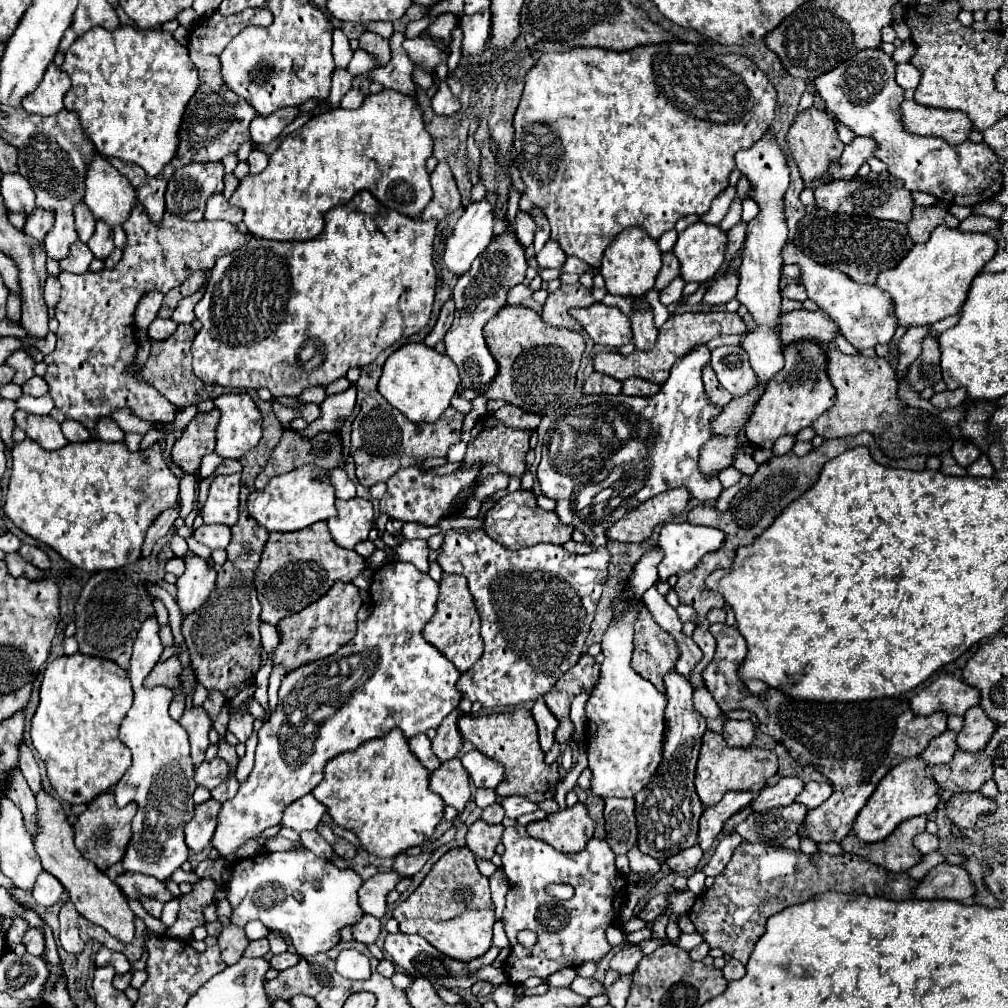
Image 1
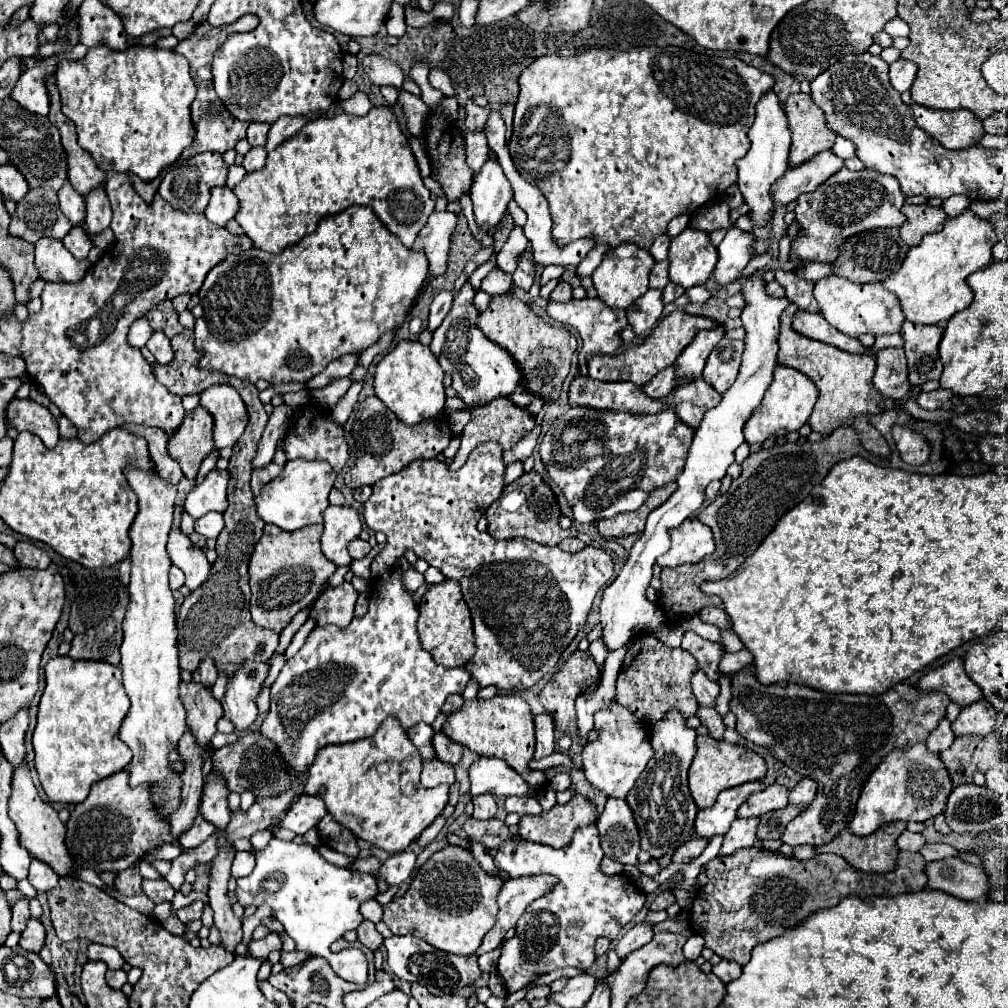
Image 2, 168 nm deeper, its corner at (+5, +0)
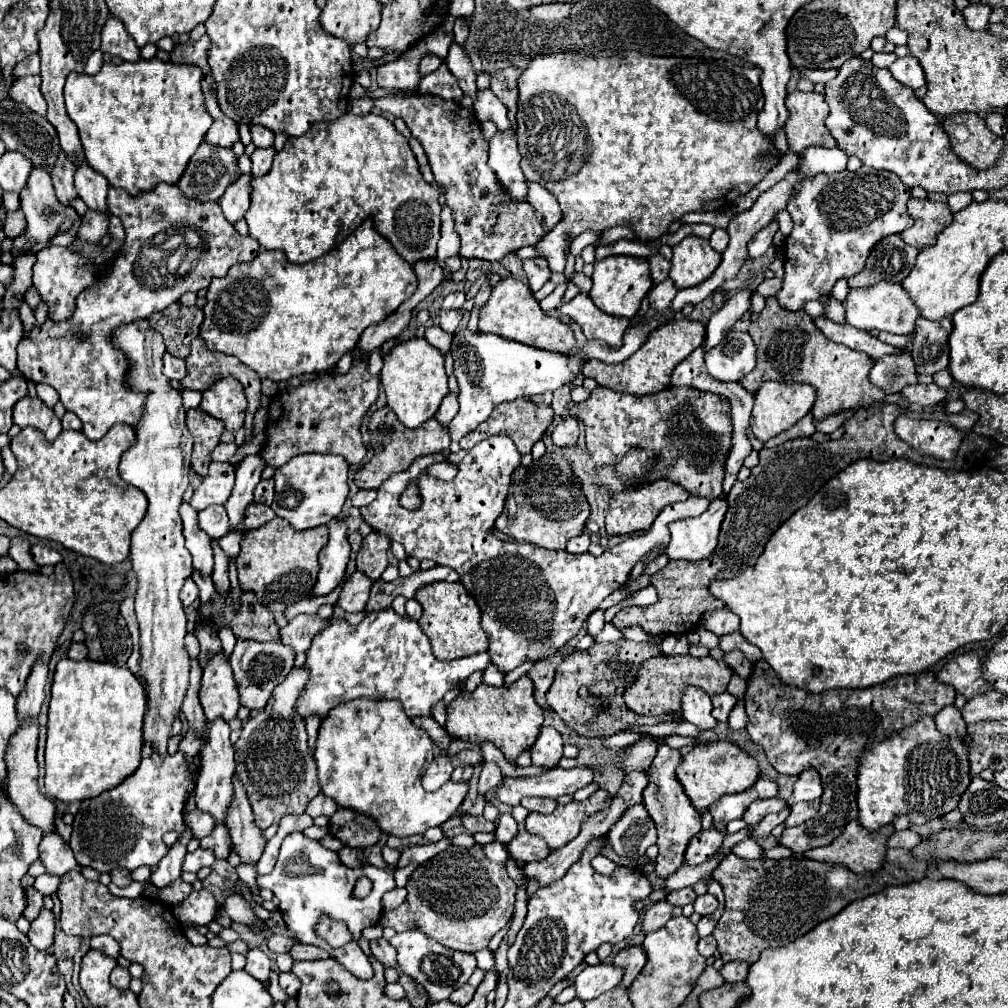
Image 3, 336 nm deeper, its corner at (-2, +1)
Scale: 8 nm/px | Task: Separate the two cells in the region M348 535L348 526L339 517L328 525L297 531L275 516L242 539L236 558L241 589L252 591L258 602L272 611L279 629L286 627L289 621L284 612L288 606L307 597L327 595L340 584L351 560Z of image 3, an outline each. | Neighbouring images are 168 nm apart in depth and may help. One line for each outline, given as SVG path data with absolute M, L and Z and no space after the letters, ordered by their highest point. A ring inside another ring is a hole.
M278 516L243 537L242 550L236 558L241 589L252 591L258 602L272 611L279 629L289 623L284 615L288 606L311 597L321 568L319 552L326 546L328 539L327 525L297 531Z
M336 517L330 520L327 528L329 528L329 539L326 546L319 552L321 568L311 597L320 597L332 592L344 578L347 564L351 560L352 547L348 543L349 531L344 520Z

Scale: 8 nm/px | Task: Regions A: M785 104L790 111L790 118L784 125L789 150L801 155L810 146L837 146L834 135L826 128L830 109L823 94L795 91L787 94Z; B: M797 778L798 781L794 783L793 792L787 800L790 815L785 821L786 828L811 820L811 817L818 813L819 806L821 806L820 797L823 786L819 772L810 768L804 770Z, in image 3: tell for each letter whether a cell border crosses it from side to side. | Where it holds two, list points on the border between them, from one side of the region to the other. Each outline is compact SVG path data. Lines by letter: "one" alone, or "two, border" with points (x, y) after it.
A: one
B: two, border (819, 799), (798, 801), (789, 806)

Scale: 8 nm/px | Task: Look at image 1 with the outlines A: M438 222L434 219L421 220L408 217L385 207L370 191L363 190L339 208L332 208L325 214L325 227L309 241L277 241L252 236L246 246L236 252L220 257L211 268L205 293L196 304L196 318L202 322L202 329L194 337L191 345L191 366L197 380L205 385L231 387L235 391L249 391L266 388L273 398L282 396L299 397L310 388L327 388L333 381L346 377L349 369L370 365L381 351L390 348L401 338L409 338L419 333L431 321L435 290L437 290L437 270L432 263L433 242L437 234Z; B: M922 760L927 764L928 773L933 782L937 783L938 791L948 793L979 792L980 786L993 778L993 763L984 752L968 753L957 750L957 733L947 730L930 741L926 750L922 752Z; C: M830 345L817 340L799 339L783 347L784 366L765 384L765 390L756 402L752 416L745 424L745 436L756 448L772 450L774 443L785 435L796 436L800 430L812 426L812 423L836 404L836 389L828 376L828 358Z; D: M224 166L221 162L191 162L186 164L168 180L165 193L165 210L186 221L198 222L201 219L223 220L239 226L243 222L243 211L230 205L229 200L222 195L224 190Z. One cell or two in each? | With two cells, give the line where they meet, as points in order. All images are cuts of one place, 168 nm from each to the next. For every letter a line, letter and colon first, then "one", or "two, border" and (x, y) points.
A: one
B: two, border (956, 749), (952, 758), (946, 763), (933, 764), (928, 767)
C: one
D: two, border (221, 194), (213, 194), (205, 202), (203, 217)

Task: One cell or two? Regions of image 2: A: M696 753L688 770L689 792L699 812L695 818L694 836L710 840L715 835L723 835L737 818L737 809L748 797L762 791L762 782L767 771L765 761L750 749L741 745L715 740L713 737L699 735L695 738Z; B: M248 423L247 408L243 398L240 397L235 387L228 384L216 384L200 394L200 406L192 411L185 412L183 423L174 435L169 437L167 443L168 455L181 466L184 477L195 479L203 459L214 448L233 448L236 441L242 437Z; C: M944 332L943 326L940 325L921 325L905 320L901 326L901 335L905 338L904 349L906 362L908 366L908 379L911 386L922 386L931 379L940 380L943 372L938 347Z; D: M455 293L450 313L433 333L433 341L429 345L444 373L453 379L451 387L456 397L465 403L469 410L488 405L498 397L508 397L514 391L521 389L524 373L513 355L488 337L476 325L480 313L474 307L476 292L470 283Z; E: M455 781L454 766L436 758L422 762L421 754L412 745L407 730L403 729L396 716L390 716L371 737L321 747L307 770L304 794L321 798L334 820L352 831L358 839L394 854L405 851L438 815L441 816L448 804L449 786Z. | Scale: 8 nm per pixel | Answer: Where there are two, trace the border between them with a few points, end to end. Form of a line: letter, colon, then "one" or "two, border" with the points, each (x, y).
A: two, border (761, 781), (743, 782), (727, 788), (716, 797), (710, 806), (699, 810)
B: two, border (200, 406), (212, 417), (212, 438), (215, 446)
C: one
D: one
E: two, border (422, 762), (419, 774), (419, 783), (422, 786), (432, 787), (444, 783), (448, 786)

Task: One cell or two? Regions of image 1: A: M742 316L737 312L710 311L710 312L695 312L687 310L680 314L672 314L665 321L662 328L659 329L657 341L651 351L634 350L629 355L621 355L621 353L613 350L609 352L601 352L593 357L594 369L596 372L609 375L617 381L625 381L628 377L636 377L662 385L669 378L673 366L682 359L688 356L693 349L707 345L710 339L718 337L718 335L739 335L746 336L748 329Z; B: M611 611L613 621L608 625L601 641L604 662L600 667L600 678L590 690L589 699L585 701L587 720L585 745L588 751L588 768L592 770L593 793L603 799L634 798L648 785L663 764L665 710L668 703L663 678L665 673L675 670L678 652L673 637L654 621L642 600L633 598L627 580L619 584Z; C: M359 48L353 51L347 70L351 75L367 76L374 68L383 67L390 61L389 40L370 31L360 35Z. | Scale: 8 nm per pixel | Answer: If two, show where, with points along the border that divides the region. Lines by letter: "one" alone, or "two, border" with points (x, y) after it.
A: one
B: two, border (613, 620), (627, 608), (635, 611), (636, 615), (632, 621), (632, 667), (664, 692)
C: two, border (358, 48), (370, 52), (376, 58), (377, 66)

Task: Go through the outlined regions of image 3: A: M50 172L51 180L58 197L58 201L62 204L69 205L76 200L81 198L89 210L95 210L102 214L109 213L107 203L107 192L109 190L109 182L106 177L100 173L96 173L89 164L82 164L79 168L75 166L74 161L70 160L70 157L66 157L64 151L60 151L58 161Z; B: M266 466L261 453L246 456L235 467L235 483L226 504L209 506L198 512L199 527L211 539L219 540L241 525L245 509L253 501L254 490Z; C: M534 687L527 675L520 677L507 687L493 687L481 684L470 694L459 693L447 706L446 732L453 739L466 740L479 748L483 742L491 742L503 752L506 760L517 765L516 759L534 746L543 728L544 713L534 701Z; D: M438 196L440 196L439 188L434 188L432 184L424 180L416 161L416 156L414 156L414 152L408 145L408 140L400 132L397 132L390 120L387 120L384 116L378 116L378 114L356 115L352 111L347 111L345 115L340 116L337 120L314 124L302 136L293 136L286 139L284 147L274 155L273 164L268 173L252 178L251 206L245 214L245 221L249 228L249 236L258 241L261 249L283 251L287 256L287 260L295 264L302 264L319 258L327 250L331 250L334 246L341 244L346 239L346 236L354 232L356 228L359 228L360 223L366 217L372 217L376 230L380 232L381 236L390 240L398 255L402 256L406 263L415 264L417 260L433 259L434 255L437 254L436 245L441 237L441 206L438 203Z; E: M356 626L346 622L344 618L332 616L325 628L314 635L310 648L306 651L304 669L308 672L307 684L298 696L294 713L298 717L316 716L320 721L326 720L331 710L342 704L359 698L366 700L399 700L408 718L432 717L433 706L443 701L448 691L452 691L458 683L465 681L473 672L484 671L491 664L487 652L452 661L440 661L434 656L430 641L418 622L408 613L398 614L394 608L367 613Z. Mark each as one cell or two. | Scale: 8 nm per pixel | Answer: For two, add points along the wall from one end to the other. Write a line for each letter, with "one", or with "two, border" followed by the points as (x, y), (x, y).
A: two, border (77, 167), (74, 173), (74, 187), (79, 197)
B: two, border (223, 505), (226, 518), (231, 530)
C: one
D: one
E: one

